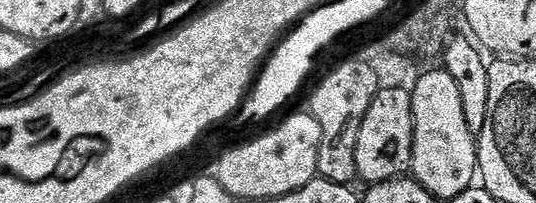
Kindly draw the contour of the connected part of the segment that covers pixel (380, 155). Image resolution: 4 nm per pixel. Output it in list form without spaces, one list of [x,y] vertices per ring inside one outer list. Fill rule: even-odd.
[[[408,87],[385,88],[369,105],[368,114],[361,124],[356,146],[356,172],[367,184],[391,182],[402,178],[411,169],[415,144],[415,117]]]

